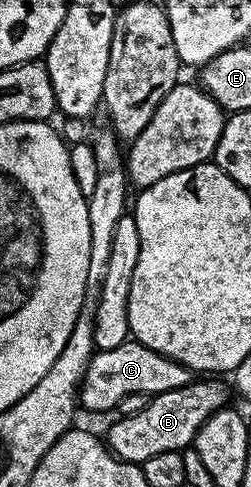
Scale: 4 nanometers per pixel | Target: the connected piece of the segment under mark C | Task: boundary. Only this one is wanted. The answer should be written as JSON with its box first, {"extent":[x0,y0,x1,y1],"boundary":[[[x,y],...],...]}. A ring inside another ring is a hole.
{"extent":[78,341,193,411],"boundary":[[[129,341],[118,345],[118,349],[106,349],[93,354],[80,383],[78,403],[86,410],[111,411],[116,409],[128,394],[144,394],[149,397],[161,395],[170,389],[182,389],[193,382],[193,379],[193,372],[178,361],[162,353],[154,353],[154,349],[146,349],[146,345]]]}

